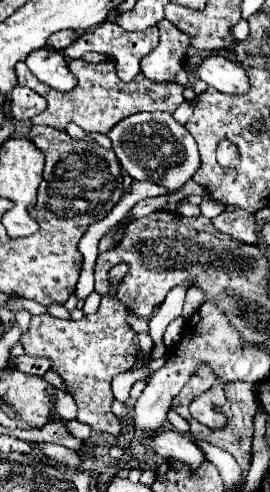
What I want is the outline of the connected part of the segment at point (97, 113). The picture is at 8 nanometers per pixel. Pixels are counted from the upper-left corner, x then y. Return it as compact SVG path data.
M73 59L69 63L71 73L77 79L77 87L69 93L63 91L53 91L51 87L45 87L25 63L17 63L17 75L19 75L19 85L27 85L33 91L37 91L41 97L47 99L47 109L31 119L31 123L39 125L49 125L59 131L65 131L65 125L69 121L77 123L85 131L99 131L103 135L109 133L109 129L121 121L123 117L129 117L133 113L141 111L175 111L185 99L183 99L183 85L179 83L155 83L147 79L143 73L139 73L131 83L123 83L117 73L113 61L105 63L87 63L81 59Z

